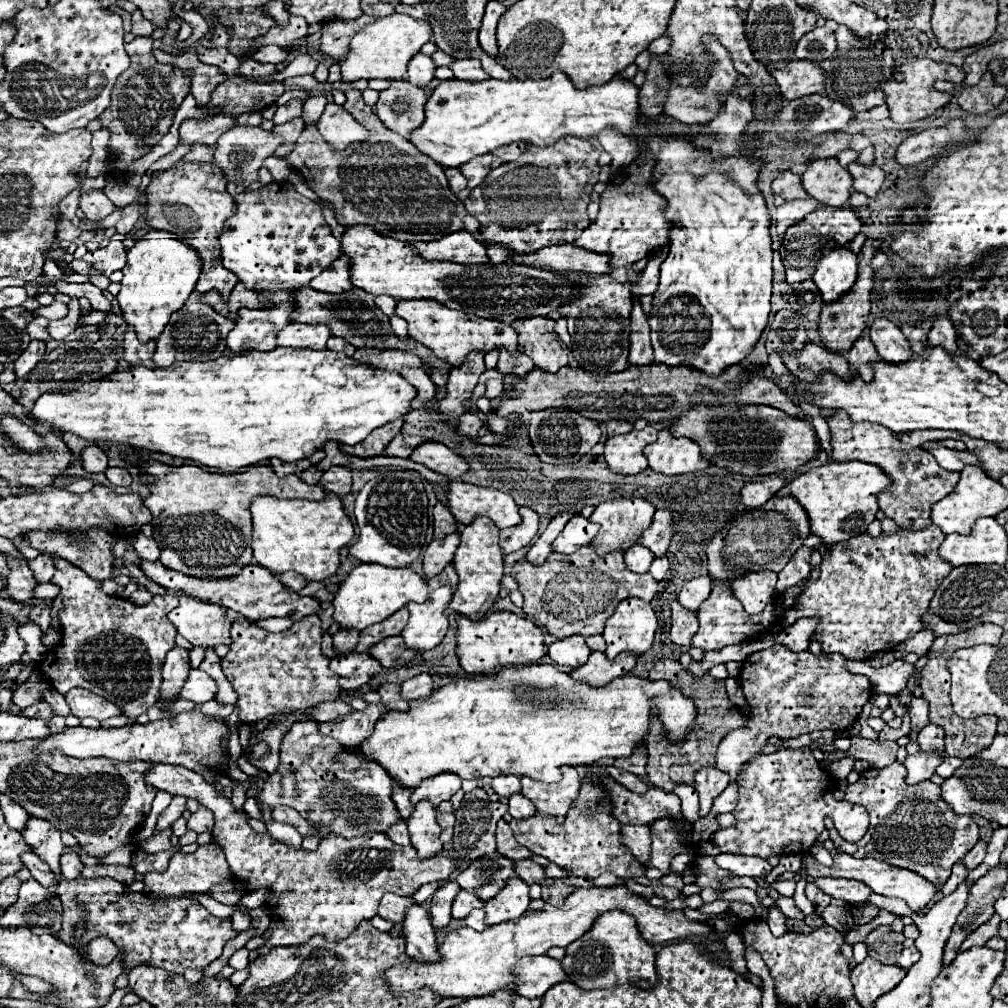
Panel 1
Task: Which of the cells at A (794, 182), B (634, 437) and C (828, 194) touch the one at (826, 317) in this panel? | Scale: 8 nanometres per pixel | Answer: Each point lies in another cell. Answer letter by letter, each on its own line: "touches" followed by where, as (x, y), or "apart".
A: apart
B: apart
C: apart

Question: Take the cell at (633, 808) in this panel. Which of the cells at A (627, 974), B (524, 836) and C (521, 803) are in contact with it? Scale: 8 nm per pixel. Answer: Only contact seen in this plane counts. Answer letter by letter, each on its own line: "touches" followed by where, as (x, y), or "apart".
A: apart
B: touches (608, 801)
C: apart

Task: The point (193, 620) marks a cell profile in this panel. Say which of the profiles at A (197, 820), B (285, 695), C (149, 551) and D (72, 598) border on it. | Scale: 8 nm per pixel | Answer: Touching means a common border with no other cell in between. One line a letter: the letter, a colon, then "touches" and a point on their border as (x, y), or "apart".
A: apart
B: touches (230, 631)
C: apart
D: touches (169, 619)

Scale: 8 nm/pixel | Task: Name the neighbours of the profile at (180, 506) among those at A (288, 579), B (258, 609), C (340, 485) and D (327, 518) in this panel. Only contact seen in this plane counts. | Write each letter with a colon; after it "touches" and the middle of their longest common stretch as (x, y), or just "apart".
A: apart
B: touches (201, 578)
C: touches (323, 487)
D: touches (275, 497)

